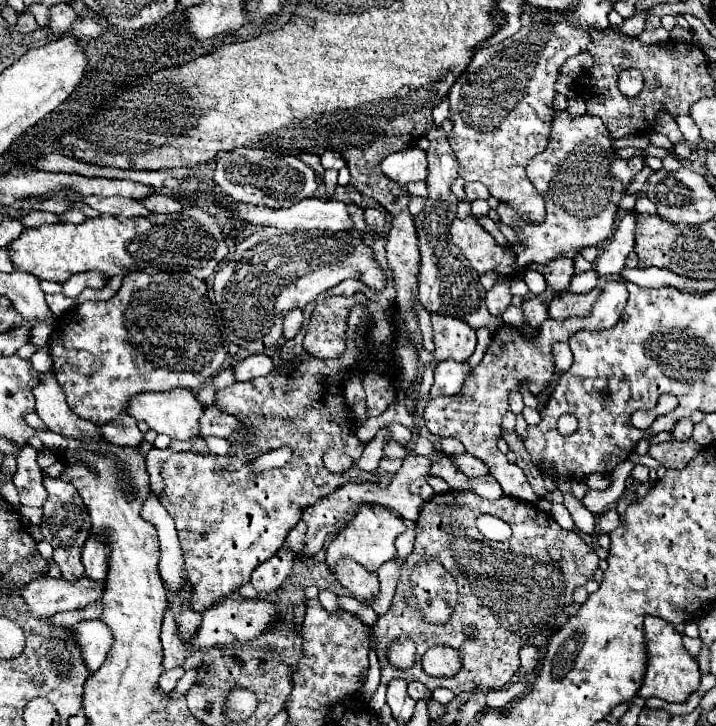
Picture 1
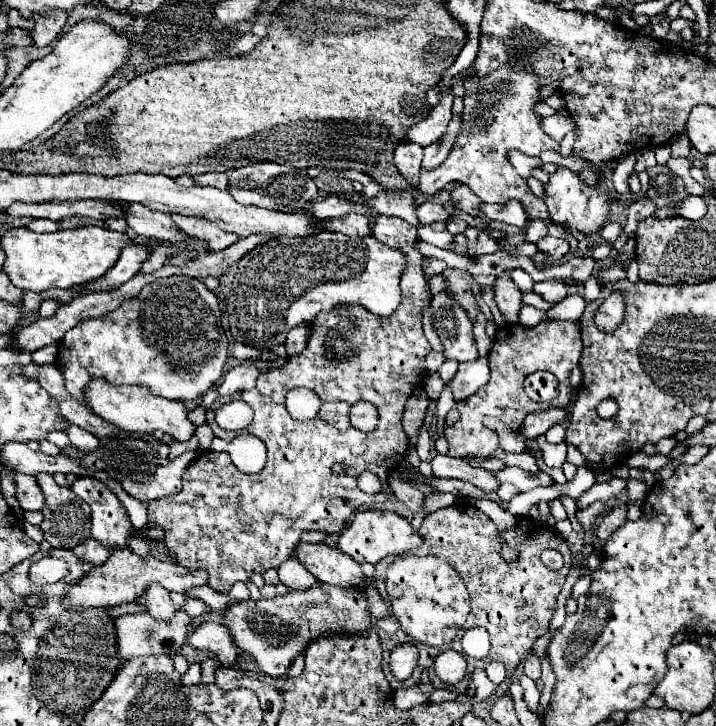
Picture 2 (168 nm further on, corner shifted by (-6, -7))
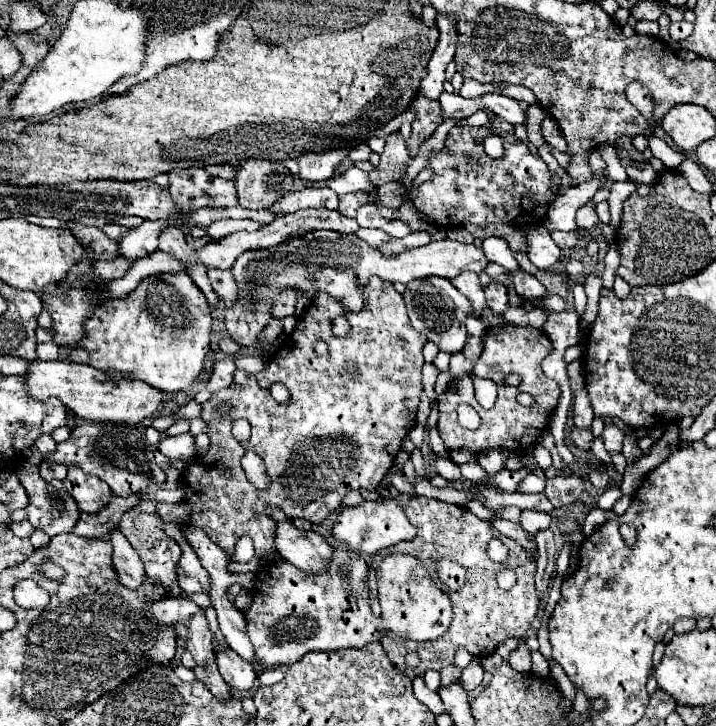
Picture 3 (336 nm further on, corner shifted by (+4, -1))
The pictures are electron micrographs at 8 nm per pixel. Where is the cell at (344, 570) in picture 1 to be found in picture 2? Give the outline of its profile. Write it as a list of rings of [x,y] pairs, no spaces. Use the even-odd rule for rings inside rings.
[[[299,544],[297,556],[319,582],[343,588],[359,588],[363,582],[361,566],[337,548],[327,548],[325,544]]]

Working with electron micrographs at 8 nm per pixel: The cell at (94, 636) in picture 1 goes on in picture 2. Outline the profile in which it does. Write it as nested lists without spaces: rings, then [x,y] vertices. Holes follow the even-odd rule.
[[[143,612],[143,614],[125,614],[121,618],[115,620],[115,648],[117,648],[117,658],[133,658],[133,656],[143,656],[143,654],[173,654],[179,650],[179,646],[185,642],[187,638],[187,628],[189,628],[191,618],[183,612],[177,612],[175,618],[171,622],[159,622],[155,620],[151,614]]]

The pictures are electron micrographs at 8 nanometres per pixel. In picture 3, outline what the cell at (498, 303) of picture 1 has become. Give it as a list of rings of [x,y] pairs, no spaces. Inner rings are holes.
[[[491,282],[485,288],[485,298],[487,298],[487,306],[495,312],[495,314],[503,314],[509,306],[509,298],[507,298],[507,288],[503,284]]]

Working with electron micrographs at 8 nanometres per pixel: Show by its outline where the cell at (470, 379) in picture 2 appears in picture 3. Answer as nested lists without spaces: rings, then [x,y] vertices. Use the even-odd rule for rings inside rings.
[[[469,338],[467,344],[463,346],[461,352],[451,354],[451,364],[449,364],[449,372],[453,374],[453,378],[459,378],[467,372],[473,370],[473,364],[477,362],[477,358],[481,356],[483,350],[483,340],[481,338]]]

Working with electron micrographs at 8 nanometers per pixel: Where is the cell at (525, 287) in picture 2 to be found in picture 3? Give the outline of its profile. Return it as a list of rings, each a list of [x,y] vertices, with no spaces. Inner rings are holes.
[[[487,238],[487,240],[483,240],[481,248],[483,248],[485,256],[487,256],[491,262],[501,264],[501,266],[507,268],[509,272],[517,272],[517,270],[519,270],[519,264],[517,264],[513,252],[509,250],[509,246],[507,246],[507,242],[505,242],[503,238]]]

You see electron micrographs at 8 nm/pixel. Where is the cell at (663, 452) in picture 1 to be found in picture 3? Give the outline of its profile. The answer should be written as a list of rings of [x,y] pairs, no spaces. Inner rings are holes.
[[[605,424],[605,430],[603,430],[601,438],[603,438],[605,450],[609,454],[611,452],[621,452],[621,448],[623,448],[623,432],[615,424]]]

